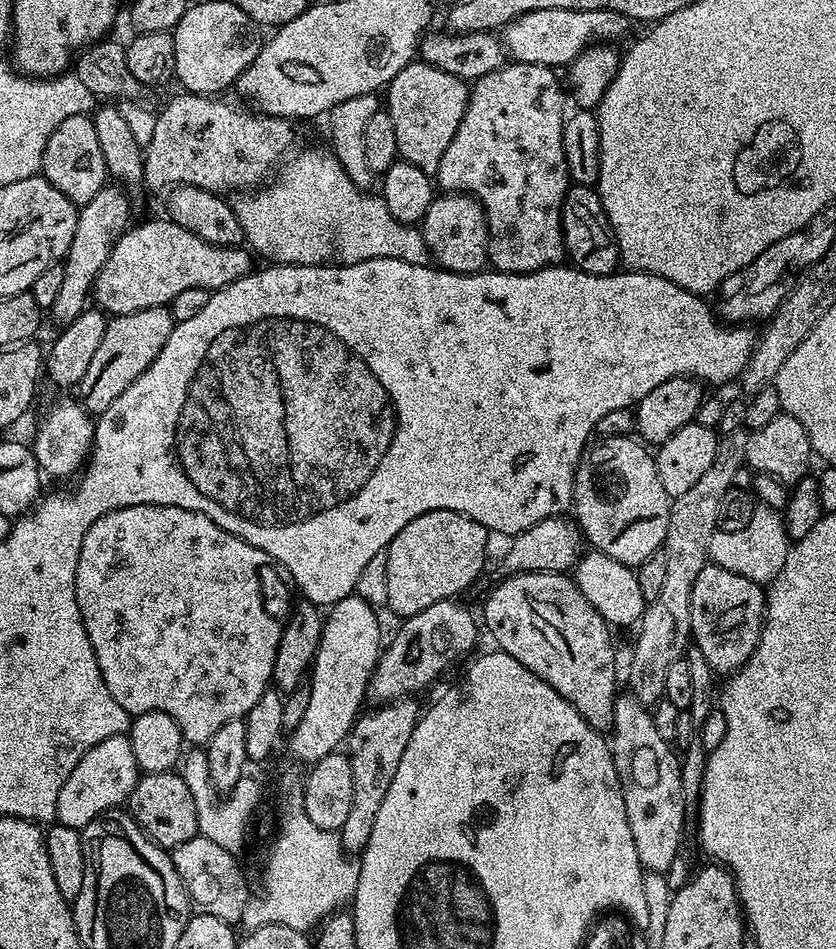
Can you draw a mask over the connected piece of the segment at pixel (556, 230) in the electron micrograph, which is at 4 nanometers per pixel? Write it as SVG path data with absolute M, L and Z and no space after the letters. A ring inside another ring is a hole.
M505 62L498 70L475 80L468 93L466 114L462 114L462 122L458 122L458 130L454 138L450 138L450 146L446 146L446 154L442 154L442 166L438 166L434 177L435 183L439 187L441 184L444 192L466 192L484 207L488 223L488 264L498 272L537 272L543 268L559 265L566 256L564 235L560 225L560 214L564 211L564 199L568 196L570 187L566 154L562 150L562 130L566 119L566 111L564 112L566 92L562 87L561 77L559 80L556 76L559 76L557 69L547 68L541 64Z

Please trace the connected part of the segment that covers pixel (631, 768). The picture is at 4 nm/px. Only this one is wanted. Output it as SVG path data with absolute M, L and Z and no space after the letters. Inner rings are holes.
M631 694L617 695L614 702L610 747L640 867L644 872L671 873L672 863L680 852L686 815L680 777L681 757L670 741L658 734L649 705L638 702L638 698Z

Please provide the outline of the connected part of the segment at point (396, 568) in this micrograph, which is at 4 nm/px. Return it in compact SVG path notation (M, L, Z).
M430 510L426 514L422 514L418 518L414 518L414 522L406 522L406 526L402 526L402 530L398 530L398 534L388 543L386 558L386 598L388 599L387 611L397 612L400 618L407 618L418 614L422 610L426 610L426 606L434 606L443 600L450 600L459 597L459 592L464 592L476 579L480 576L480 571L484 568L484 551L488 548L488 539L490 533L487 528L483 528L478 522L474 522L474 518L466 518L466 514L455 512L454 510Z

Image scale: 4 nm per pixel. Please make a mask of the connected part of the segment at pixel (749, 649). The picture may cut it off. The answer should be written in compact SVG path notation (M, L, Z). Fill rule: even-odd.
M711 562L702 566L698 578L694 578L694 586L690 594L690 614L692 615L692 635L694 644L702 650L716 674L731 674L741 668L754 654L760 641L760 632L764 628L764 610L766 592L761 585L750 578L742 578L742 574L734 574L734 570L726 570Z

